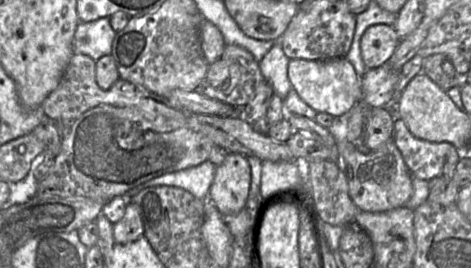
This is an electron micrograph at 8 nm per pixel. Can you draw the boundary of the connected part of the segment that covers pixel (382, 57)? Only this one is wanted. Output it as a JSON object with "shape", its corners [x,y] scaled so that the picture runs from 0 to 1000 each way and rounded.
{"shape":[[[796,90],[781,101],[764,153],[766,213],[777,257],[824,235],[849,149],[837,97]]]}

